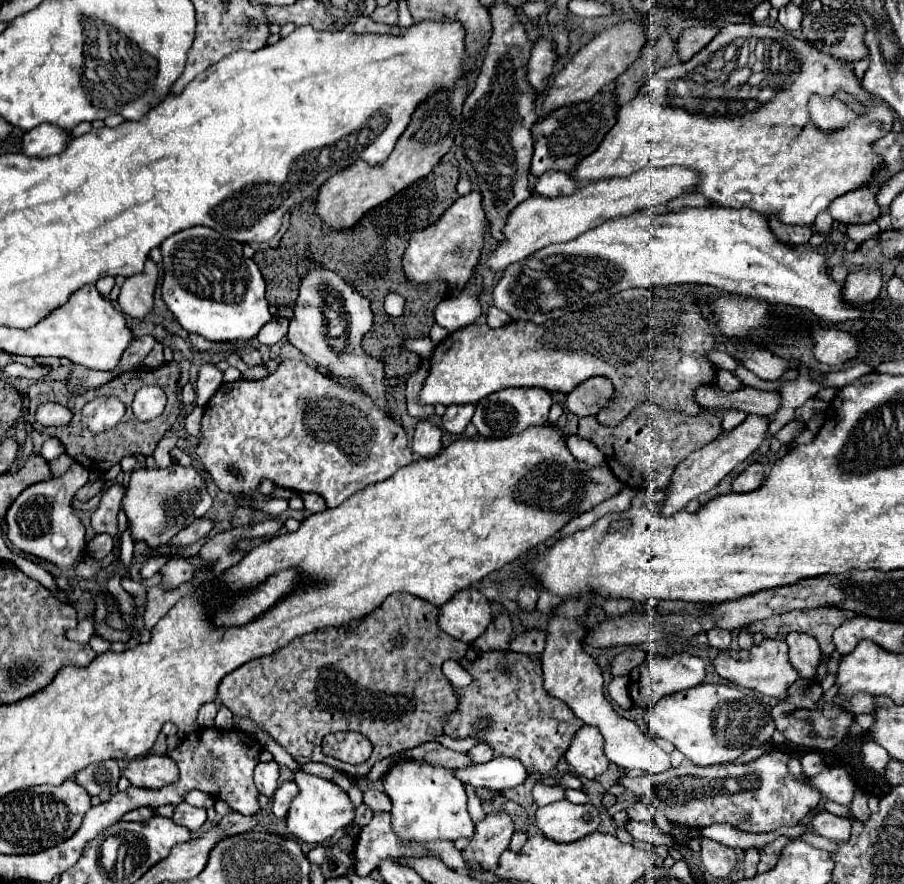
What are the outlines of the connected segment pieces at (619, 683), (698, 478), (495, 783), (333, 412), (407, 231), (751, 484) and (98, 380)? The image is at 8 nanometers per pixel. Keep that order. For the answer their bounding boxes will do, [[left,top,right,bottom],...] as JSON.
[[609,675,633,709],[661,413,769,515],[455,757,527,791],[197,359,413,507],[253,163,459,377],[733,463,765,493],[69,365,113,387]]

